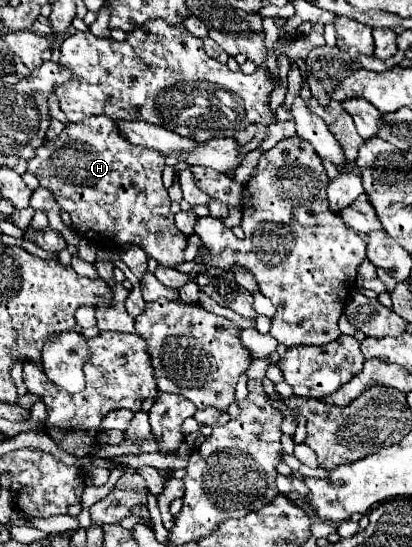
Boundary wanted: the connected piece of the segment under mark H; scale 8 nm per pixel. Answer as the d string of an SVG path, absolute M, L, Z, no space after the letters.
M94 115L86 117L80 123L70 123L60 137L44 143L36 149L34 159L28 161L28 171L38 177L40 185L50 189L62 207L72 217L72 227L94 245L116 251L124 245L138 245L146 251L148 257L154 257L158 265L166 265L176 269L182 265L186 235L174 225L174 215L170 211L170 197L166 187L162 185L164 157L152 149L142 149L130 145L122 133L118 133L118 125L110 117Z

